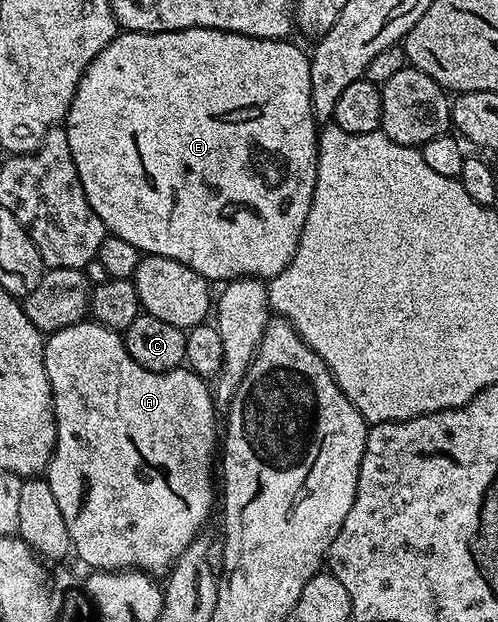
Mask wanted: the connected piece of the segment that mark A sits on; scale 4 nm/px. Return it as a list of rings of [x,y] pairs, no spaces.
[[[81,321],[61,331],[51,332],[44,341],[44,364],[46,365],[46,377],[50,381],[50,389],[52,390],[52,412],[56,418],[56,448],[53,449],[52,459],[48,462],[46,478],[50,489],[54,493],[54,498],[58,501],[58,509],[62,509],[62,521],[66,521],[66,529],[70,533],[70,541],[72,542],[71,550],[74,552],[74,555],[76,551],[77,557],[88,566],[88,569],[95,569],[97,571],[127,571],[135,569],[153,577],[163,576],[171,568],[172,564],[175,563],[176,558],[195,541],[197,535],[205,530],[204,522],[207,521],[208,514],[212,511],[212,454],[215,451],[217,454],[218,451],[218,431],[216,435],[216,414],[218,414],[218,408],[212,402],[212,392],[209,384],[201,376],[193,373],[191,369],[177,369],[163,373],[151,371],[150,369],[142,369],[142,365],[138,365],[138,361],[134,361],[134,357],[130,357],[130,353],[124,344],[123,334],[118,331],[111,331],[109,327],[104,327],[101,323],[95,321]]]

